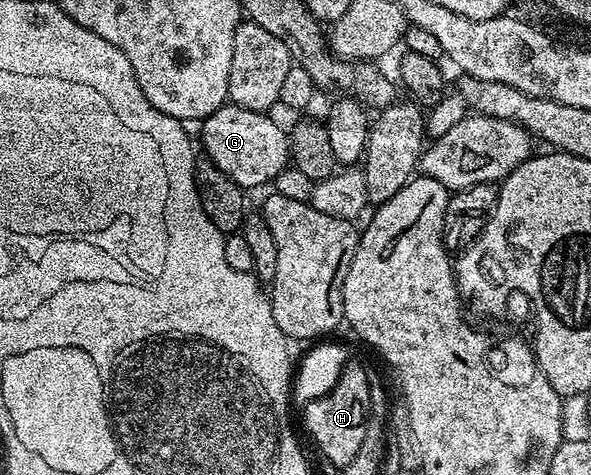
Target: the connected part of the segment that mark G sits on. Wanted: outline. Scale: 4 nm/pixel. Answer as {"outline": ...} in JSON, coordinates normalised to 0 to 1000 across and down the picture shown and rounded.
{"outline":[[[382,215],[362,240],[355,240],[337,263],[338,295],[345,301],[343,326],[354,337],[360,337],[372,358],[403,392],[415,400],[425,396],[440,396],[445,387],[459,389],[469,368],[491,345],[491,286],[486,276],[481,278],[459,253],[459,242],[430,232],[416,232],[409,223]]]}

